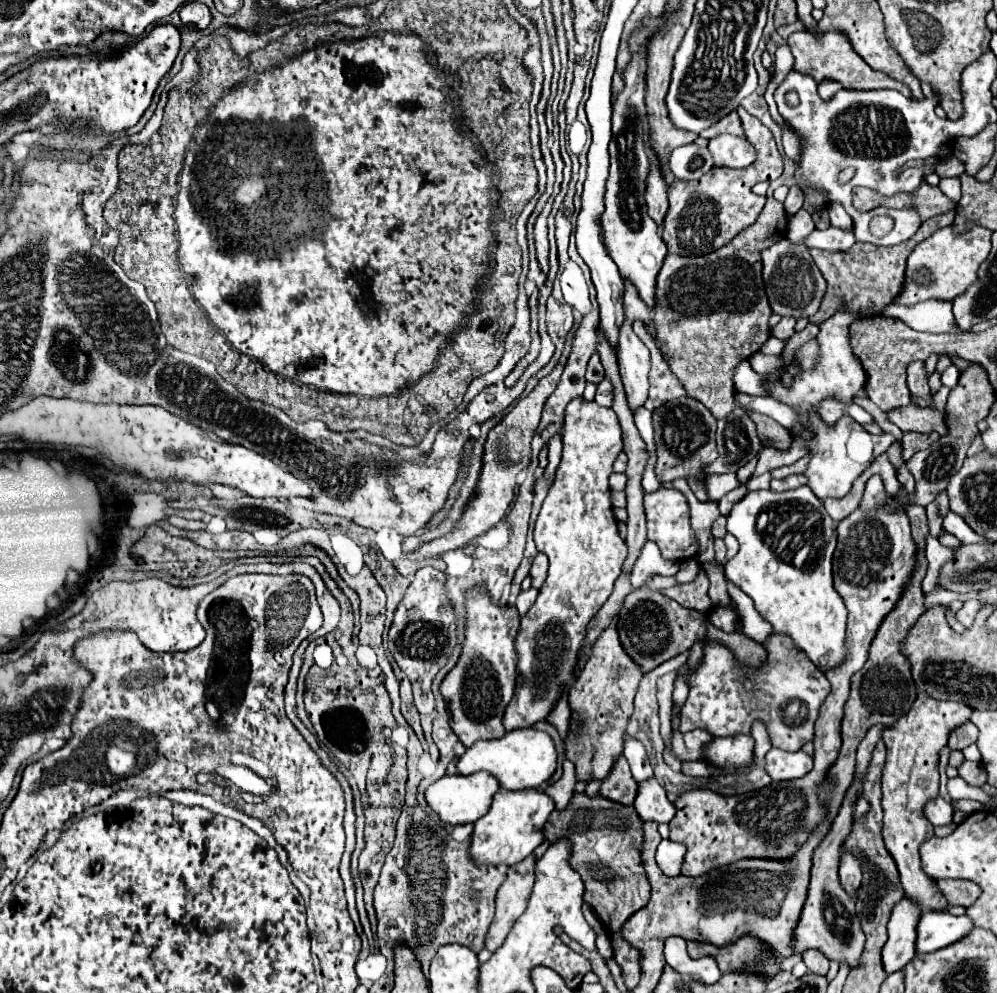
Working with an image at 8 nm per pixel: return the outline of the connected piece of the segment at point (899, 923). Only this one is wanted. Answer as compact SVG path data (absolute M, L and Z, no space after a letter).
M908 897L892 909L888 923L888 941L882 949L884 971L894 973L904 969L916 955L916 923L920 921L922 909Z

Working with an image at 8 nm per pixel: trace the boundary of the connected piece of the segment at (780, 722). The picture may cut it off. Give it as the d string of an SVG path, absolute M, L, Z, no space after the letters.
M770 635L762 641L766 647L766 661L760 667L740 663L732 649L716 639L704 643L704 655L696 669L682 665L678 677L684 675L690 687L688 699L682 707L680 731L694 731L698 727L708 729L716 737L726 735L750 735L752 723L758 719L766 725L772 747L784 751L798 751L814 737L814 721L818 709L828 697L830 683L824 673L810 663L808 655L788 639L788 635Z

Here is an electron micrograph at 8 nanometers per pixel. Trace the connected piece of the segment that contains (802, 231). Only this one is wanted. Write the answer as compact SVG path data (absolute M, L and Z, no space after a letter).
M800 209L798 213L794 213L794 215L790 217L790 225L788 225L788 235L786 235L786 237L788 237L790 241L802 243L804 237L806 237L808 233L812 233L812 231L814 231L812 215L810 215L808 211Z

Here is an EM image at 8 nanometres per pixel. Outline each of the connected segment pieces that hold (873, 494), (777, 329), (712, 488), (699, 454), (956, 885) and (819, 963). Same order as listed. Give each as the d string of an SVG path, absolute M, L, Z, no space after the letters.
M872 475L866 483L866 491L864 491L860 507L882 507L886 499L887 494L884 485L882 485L882 477Z
M784 317L778 325L772 327L772 337L780 339L780 341L790 339L790 335L794 333L794 323L796 323L796 321L794 321L792 317Z
M726 473L712 475L704 480L708 495L714 500L719 501L725 494L739 485L736 473Z
M680 397L658 407L652 413L652 419L654 419L654 435L658 443L658 449L656 449L658 481L666 483L666 481L674 481L678 477L688 477L688 475L704 479L700 473L700 467L706 463L712 463L718 457L716 439L714 439L716 419L712 417L712 413L704 405L700 405L696 399Z
M940 879L936 881L938 891L946 897L946 901L950 905L962 905L962 907L970 907L980 895L980 887L976 883L970 881L956 881L956 879Z
M810 949L810 951L804 951L802 957L804 957L804 963L808 967L808 973L814 973L814 975L826 975L828 973L830 963L820 951Z

